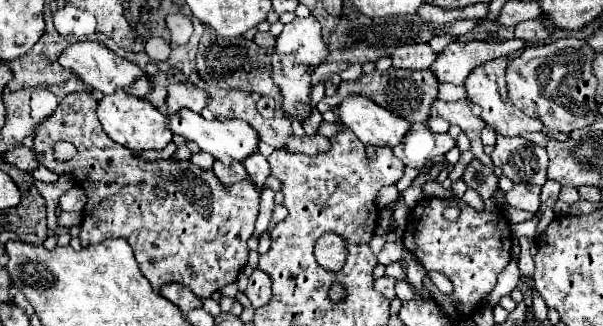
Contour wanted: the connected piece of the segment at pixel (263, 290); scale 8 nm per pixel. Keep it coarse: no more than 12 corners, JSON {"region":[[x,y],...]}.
{"region":[[261,270],[249,278],[245,294],[253,308],[271,300],[271,280]]}

